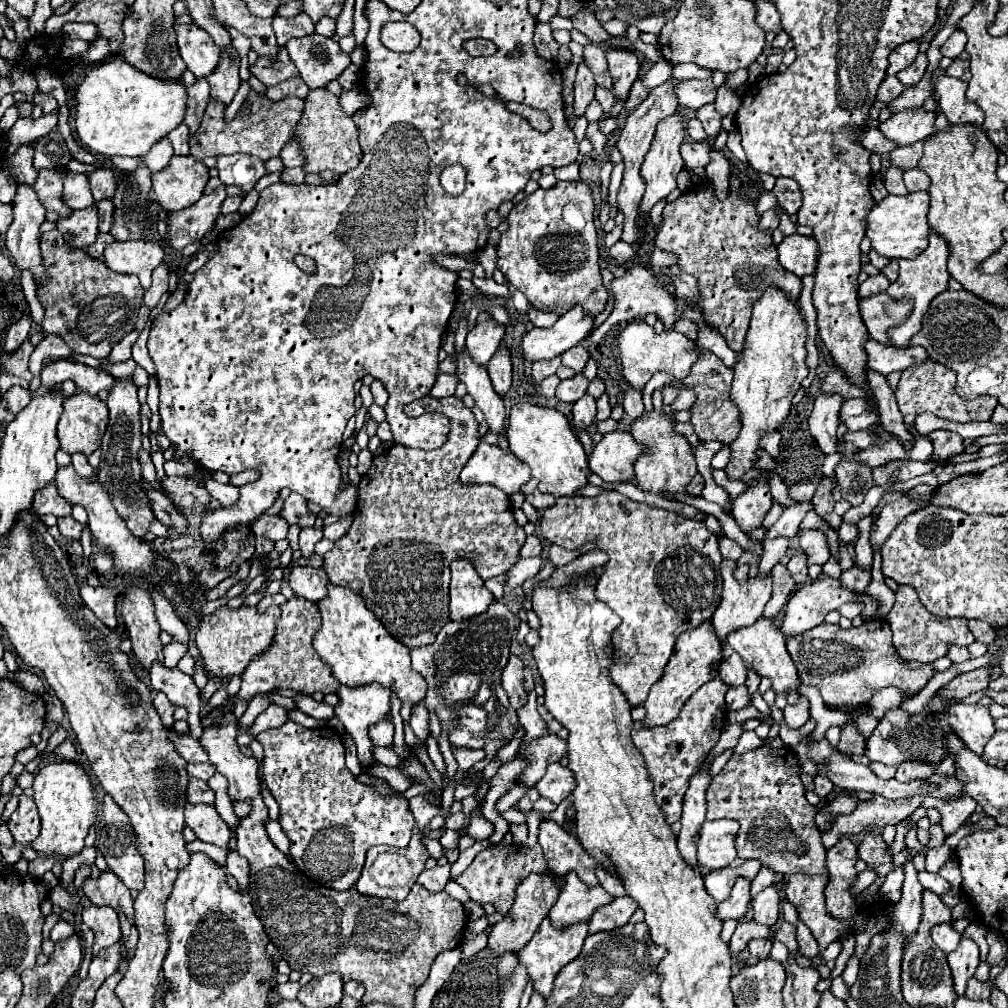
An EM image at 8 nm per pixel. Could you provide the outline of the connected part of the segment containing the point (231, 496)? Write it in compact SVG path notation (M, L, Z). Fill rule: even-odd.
M202 470L202 472L204 474L205 487L218 505L220 503L222 507L230 507L237 503L239 487L218 483L209 476L211 472L206 470Z

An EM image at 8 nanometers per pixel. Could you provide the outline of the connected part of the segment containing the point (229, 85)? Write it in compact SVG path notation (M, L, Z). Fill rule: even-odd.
M227 46L221 52L219 64L215 72L207 76L207 82L211 86L211 98L223 100L223 104L229 104L239 90L239 52L233 46Z

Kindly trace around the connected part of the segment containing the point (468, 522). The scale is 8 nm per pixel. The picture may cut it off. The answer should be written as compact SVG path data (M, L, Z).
M419 398L411 404L405 406L405 412L407 414L425 414L425 412L443 412L449 420L451 420L451 432L449 432L449 440L437 448L437 450L415 450L415 448L407 448L407 446L401 446L401 444L393 444L391 448L387 448L383 454L375 456L373 458L373 464L371 468L365 472L363 476L363 482L359 482L359 500L357 500L357 508L353 512L353 524L351 528L335 542L335 548L329 550L325 554L325 572L329 576L329 582L335 584L335 586L343 586L343 588L349 588L353 592L357 592L363 600L365 600L365 606L383 622L383 626L387 628L387 632L403 642L405 646L409 648L419 648L419 646L427 646L427 644L433 644L435 642L435 636L439 634L439 628L443 628L443 624L447 624L451 618L449 618L449 604L447 600L443 600L443 590L447 590L447 576L449 576L449 564L455 560L455 558L467 558L475 564L475 570L481 574L483 580L489 580L493 576L499 576L499 574L505 574L511 566L517 564L519 560L519 550L525 542L525 532L523 528L519 528L513 520L513 508L511 508L511 502L507 496L503 496L503 492L499 492L495 486L465 486L459 482L459 472L461 468L467 464L467 460L471 458L471 454L475 452L481 436L477 432L477 420L471 412L471 408L467 408L463 404L461 398Z

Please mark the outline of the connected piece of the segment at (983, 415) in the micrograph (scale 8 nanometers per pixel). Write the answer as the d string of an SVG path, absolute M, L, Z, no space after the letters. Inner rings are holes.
M929 360L927 364L911 364L899 380L899 386L895 390L897 404L901 414L921 414L921 412L933 412L939 418L951 420L951 422L981 422L991 420L993 410L997 406L997 400L993 396L979 396L975 400L963 400L955 392L955 372L951 368L945 368L943 364L937 364Z

